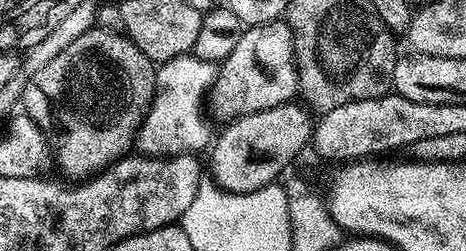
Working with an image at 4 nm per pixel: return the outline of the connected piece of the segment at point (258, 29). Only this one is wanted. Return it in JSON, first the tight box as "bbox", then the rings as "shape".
{"bbox":[211,19,299,115],"shape":[[[278,19],[246,28],[239,43],[235,43],[235,51],[227,55],[217,70],[217,78],[211,90],[212,100],[214,97],[219,108],[234,109],[237,115],[250,107],[270,109],[290,104],[299,93],[297,68],[289,65],[293,57],[292,33],[288,21]]]}

